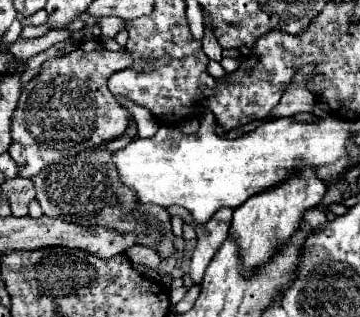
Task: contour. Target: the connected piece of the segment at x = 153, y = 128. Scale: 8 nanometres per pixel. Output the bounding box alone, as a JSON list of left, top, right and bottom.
[116,96,158,137]

